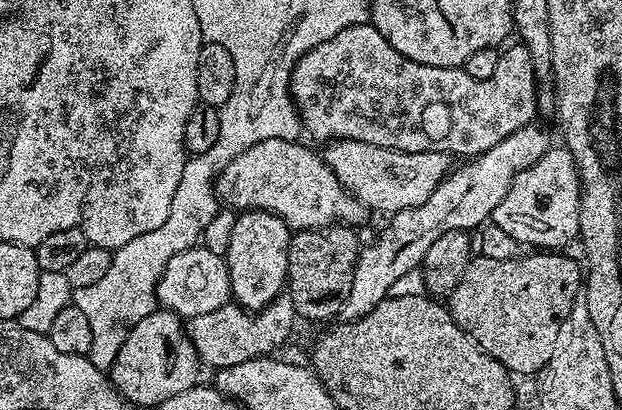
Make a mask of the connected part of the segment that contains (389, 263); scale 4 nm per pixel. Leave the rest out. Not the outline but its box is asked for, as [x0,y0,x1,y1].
[340,123,552,321]

